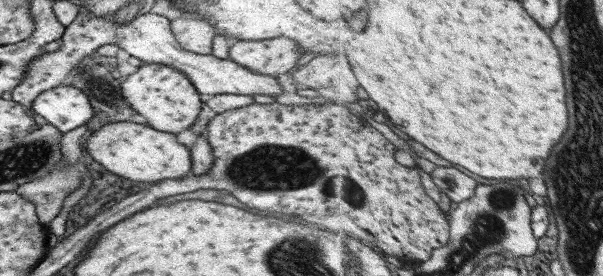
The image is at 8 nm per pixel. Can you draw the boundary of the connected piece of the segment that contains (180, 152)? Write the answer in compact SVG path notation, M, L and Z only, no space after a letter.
M113 122L95 130L84 141L83 150L105 170L137 182L159 182L168 178L183 178L190 174L190 152L173 134L159 132L147 125L133 122Z

